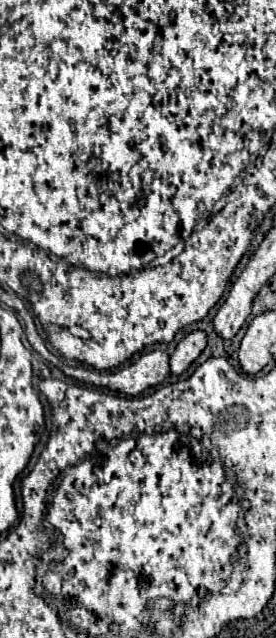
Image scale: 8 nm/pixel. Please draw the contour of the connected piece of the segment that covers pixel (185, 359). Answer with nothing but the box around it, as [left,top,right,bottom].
[171,331,207,375]

